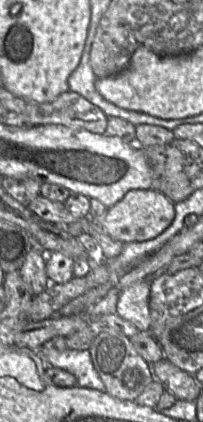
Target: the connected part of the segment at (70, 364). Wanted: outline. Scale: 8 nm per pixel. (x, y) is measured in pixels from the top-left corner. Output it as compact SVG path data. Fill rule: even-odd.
M52 340L46 341L41 351L51 366L59 367L72 373L77 385L84 388L106 392L106 386L94 367L89 350L58 350Z

